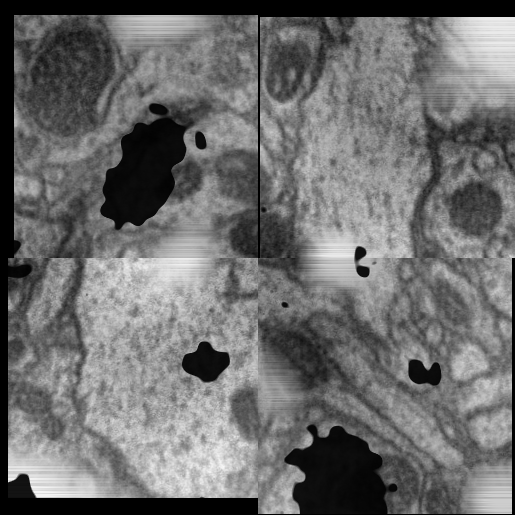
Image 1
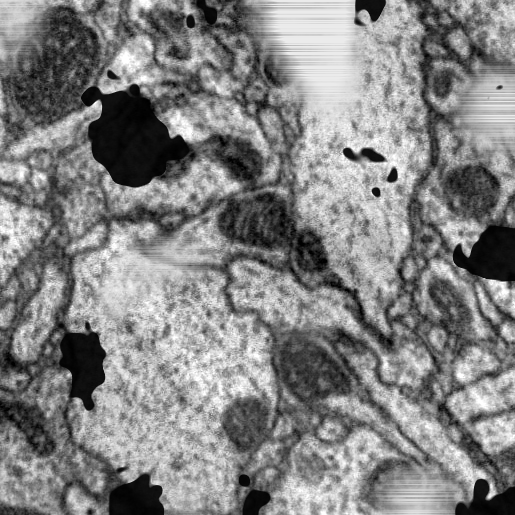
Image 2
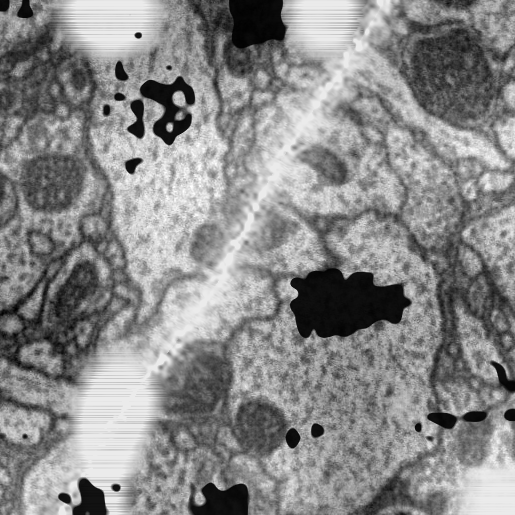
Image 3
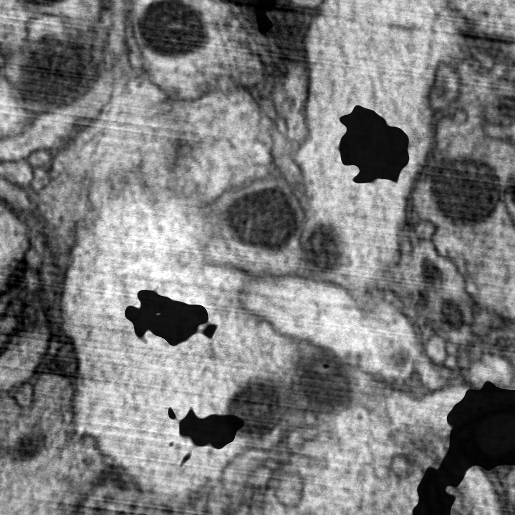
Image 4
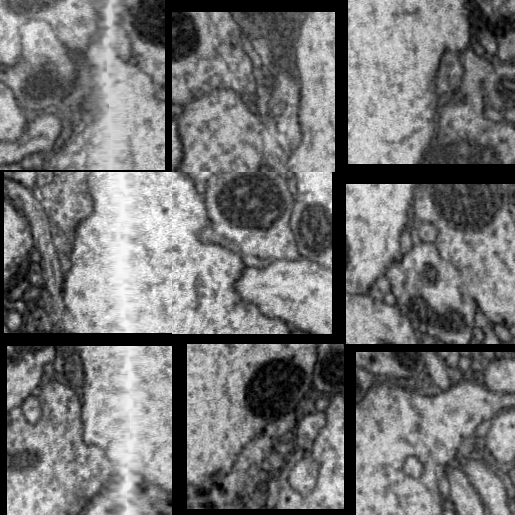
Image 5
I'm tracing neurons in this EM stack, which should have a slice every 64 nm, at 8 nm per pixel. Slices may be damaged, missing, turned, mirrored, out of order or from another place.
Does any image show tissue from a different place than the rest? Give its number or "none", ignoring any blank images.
none

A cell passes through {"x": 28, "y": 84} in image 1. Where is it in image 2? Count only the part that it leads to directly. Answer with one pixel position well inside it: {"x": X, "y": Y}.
{"x": 53, "y": 72}

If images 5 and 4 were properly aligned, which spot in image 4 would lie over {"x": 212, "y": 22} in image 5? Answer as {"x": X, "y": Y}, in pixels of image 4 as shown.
{"x": 221, "y": 18}

